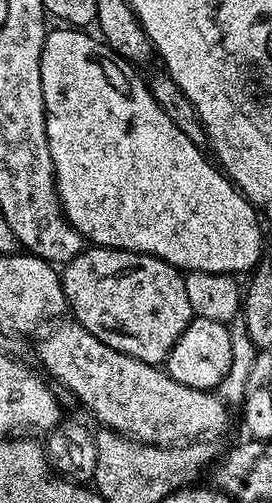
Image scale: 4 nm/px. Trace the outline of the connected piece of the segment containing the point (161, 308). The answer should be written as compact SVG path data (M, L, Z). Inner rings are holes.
M91 245L69 260L62 268L61 278L70 314L75 314L72 315L74 322L81 324L86 331L93 333L93 337L105 341L105 345L115 351L146 363L162 364L193 318L189 296L185 293L184 276L178 267L169 265L156 255Z

